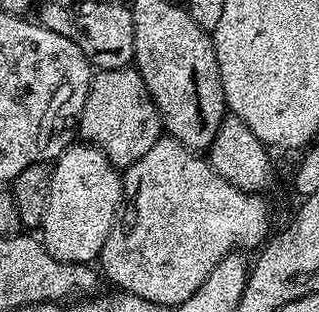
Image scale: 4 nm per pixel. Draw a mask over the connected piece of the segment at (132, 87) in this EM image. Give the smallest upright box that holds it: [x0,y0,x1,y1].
[77,69,165,167]

